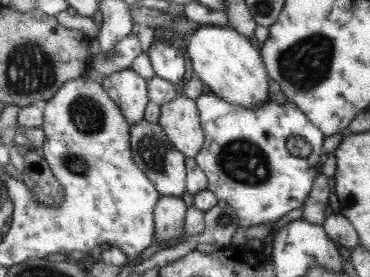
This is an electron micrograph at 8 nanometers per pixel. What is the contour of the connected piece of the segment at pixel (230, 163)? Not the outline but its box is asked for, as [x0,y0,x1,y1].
[194,92,323,227]

